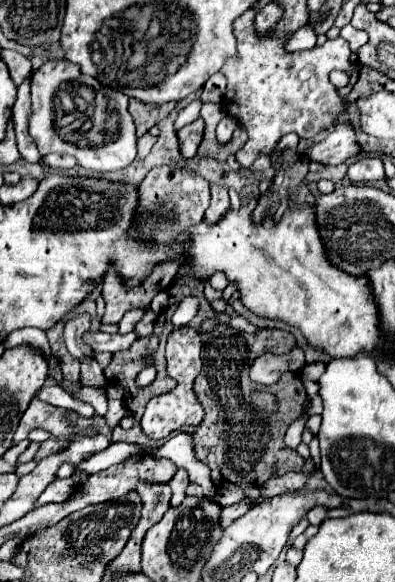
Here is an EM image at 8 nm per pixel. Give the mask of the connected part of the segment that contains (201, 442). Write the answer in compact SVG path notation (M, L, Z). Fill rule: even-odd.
M226 325L226 331L220 327L220 337L212 339L212 381L210 373L204 369L196 377L194 385L194 393L200 399L206 417L200 427L184 426L179 431L193 433L194 455L210 467L210 479L216 487L220 487L222 481L238 487L262 487L274 475L272 465L278 467L276 475L286 475L290 471L302 469L304 459L284 443L286 429L304 415L306 389L298 373L288 371L270 387L258 385L248 377L254 359L264 353L284 353L292 347L294 337L278 329L262 329L248 335L244 331L234 331ZM254 391L268 391L278 395L278 409L274 413L266 413L258 407L252 407Z

